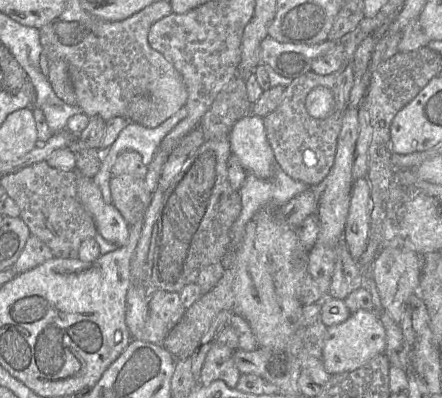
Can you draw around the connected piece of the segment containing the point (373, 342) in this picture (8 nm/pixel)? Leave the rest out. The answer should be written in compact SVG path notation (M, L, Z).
M360 309L343 323L327 328L323 345L324 368L331 375L356 370L384 353L386 344L386 331L379 318L379 312Z

